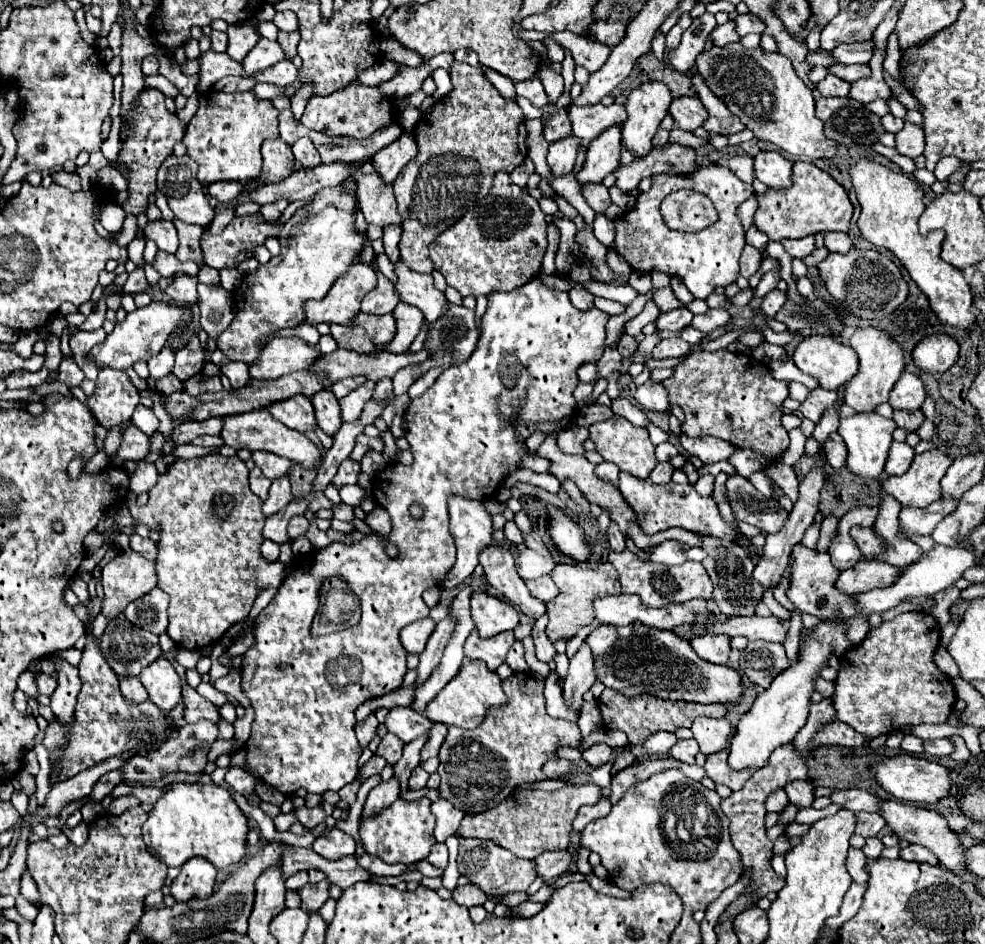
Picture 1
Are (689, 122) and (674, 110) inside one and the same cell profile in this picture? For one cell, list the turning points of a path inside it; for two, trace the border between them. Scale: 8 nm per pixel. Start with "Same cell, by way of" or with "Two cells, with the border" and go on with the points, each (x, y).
Same cell, by way of (681, 116)

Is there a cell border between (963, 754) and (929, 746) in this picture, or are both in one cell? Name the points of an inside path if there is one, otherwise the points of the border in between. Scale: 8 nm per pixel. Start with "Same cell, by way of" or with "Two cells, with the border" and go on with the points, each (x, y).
Two cells, with the border (949, 738), (954, 745), (954, 751), (953, 753), (951, 753), (950, 756)

